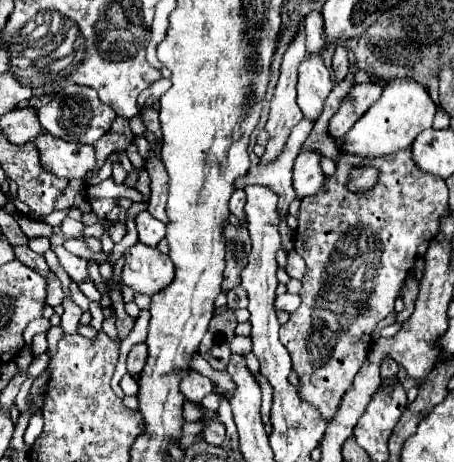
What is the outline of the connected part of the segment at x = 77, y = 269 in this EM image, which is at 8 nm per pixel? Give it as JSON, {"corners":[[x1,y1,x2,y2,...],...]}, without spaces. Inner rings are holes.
{"corners":[[52,246,52,250,54,250,54,254,58,256,62,268,68,272,68,276,70,276,78,286,80,286,82,282,90,280,88,262,86,262,86,260,82,260,82,258,78,258,78,256,74,256,74,254,70,254,64,246]]}

